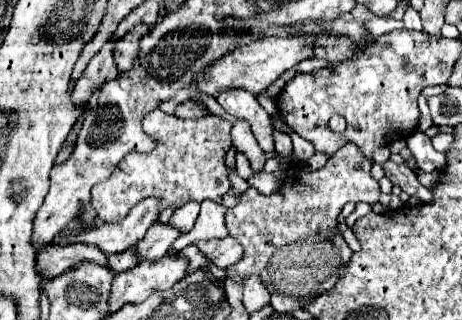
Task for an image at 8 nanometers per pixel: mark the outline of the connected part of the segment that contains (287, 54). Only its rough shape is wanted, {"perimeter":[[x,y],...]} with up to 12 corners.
{"perimeter":[[322,34],[264,36],[212,64],[196,86],[264,92],[314,58]]}

